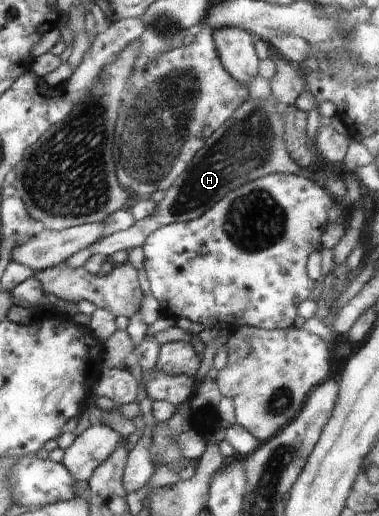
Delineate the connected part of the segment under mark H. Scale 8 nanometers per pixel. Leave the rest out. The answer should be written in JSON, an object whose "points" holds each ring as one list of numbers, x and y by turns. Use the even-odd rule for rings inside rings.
{"points":[[249,97,234,110,229,118,230,121,224,122,218,131,206,138,204,145,192,157,189,166,165,190,164,198,157,203,152,214,135,221,132,227,124,231,111,233,95,241,89,245,92,253,110,257,120,250,129,252,132,248,141,248,144,241,160,227,196,219,233,189,271,173,301,175,318,180,333,199,339,202,347,192,344,181,340,179,339,169,315,174,298,167,285,149,284,119,280,115,280,107,272,97,268,101,258,101],[228,133,238,133,238,135,228,135]]}

